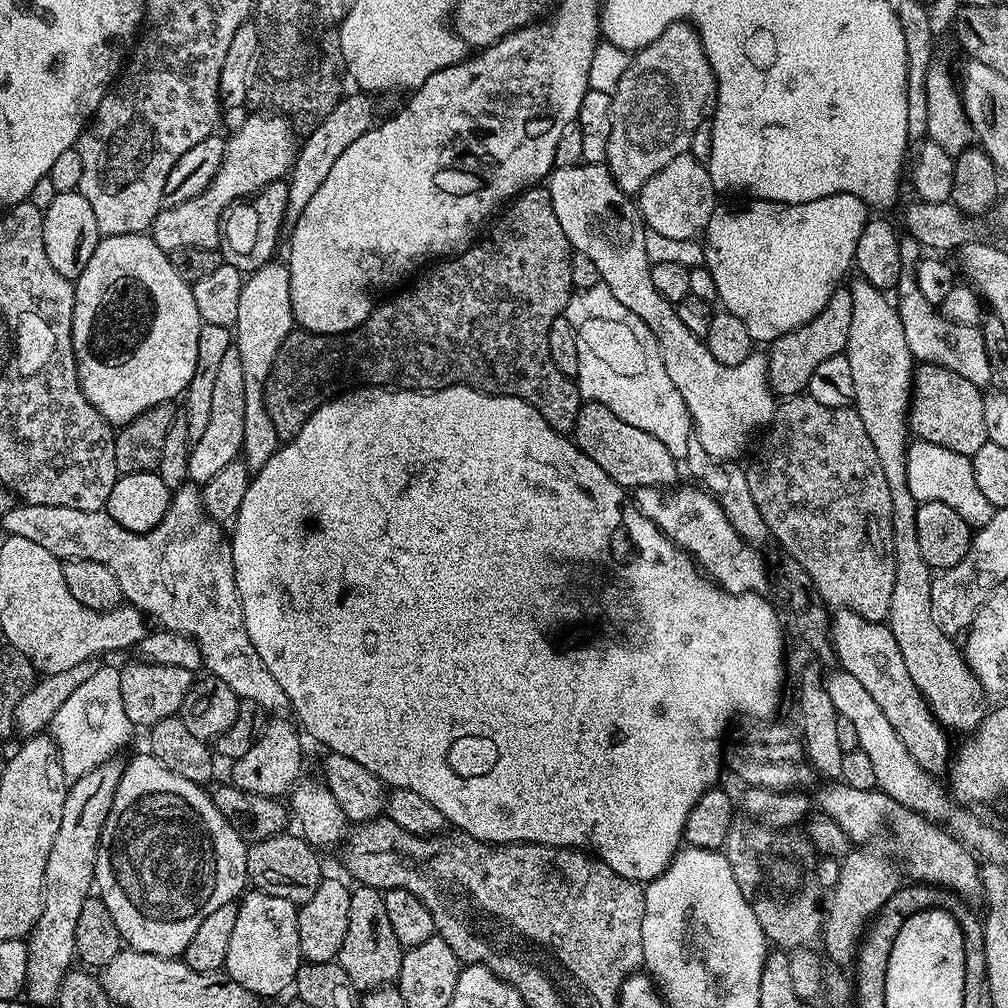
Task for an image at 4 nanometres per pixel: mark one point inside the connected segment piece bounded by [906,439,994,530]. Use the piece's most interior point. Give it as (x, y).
(934, 474)

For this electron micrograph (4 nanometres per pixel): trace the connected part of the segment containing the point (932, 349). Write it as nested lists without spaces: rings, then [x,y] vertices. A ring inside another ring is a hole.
[[[907,232],[900,236],[898,254],[899,278],[894,289],[894,298],[913,361],[946,366],[946,370],[954,370],[954,374],[974,382],[974,386],[978,386],[981,390],[987,389],[994,380],[993,361],[986,354],[981,327],[950,322],[932,304],[926,302],[926,298],[919,292],[917,280],[917,266],[923,259],[924,250]]]

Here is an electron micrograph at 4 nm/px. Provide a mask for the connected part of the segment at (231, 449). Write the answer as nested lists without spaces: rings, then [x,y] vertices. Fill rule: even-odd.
[[[233,346],[226,350],[218,365],[218,375],[214,377],[214,391],[210,401],[210,422],[202,438],[188,450],[188,479],[193,484],[203,486],[223,470],[229,462],[234,462],[241,455],[243,446],[242,434],[245,422],[245,383],[241,371],[241,358],[238,350]]]

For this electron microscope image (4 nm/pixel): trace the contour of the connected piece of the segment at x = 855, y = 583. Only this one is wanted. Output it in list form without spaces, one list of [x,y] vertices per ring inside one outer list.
[[[807,394],[787,397],[777,407],[771,424],[759,437],[760,449],[756,457],[746,464],[750,494],[754,497],[754,506],[758,506],[758,514],[762,514],[771,539],[776,539],[786,551],[792,555],[792,564],[806,570],[818,590],[824,603],[833,609],[845,608],[854,610],[862,618],[875,624],[887,621],[890,610],[890,594],[894,591],[894,530],[892,529],[892,503],[890,502],[890,486],[886,486],[886,474],[882,474],[882,462],[878,462],[878,450],[874,450],[874,442],[870,442],[870,434],[866,434],[866,426],[862,426],[862,418],[858,418],[855,407],[827,408],[822,402],[814,402]]]

